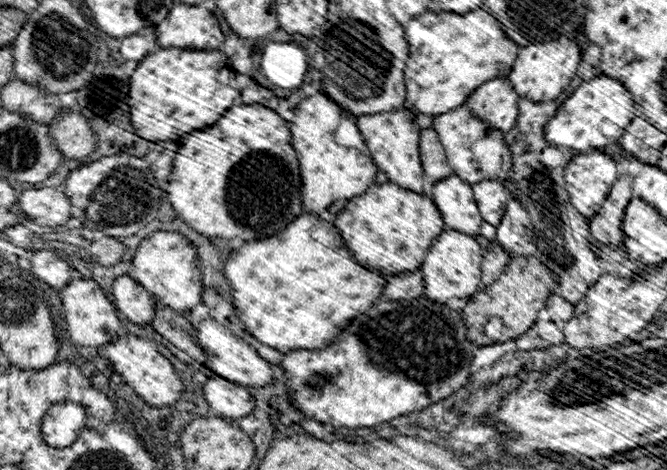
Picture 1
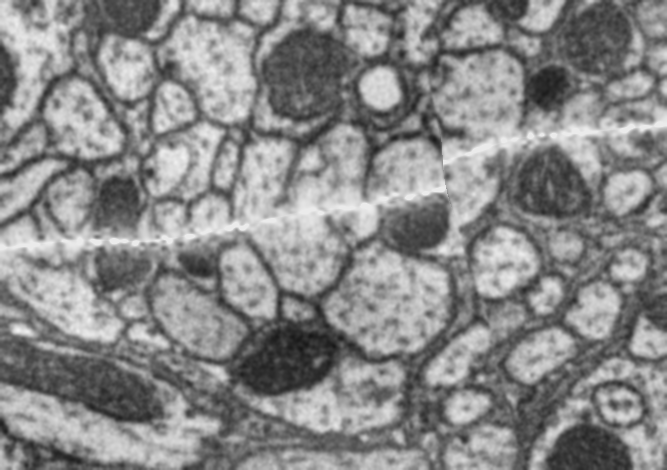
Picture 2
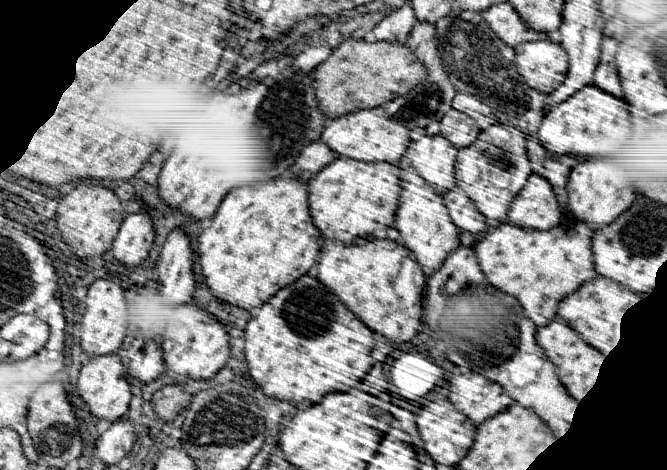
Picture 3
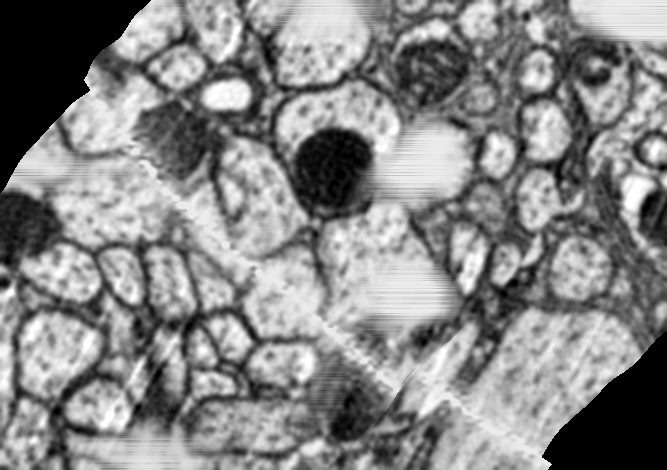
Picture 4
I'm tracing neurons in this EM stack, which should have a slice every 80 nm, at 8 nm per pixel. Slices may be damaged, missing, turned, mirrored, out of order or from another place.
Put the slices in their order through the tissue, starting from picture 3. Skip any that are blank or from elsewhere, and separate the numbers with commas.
3, 2, 1, 4

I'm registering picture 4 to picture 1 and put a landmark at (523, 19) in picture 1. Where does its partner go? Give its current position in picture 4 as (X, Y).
(36, 220)

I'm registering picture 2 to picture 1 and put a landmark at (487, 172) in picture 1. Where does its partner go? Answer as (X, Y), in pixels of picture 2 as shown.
(171, 185)

